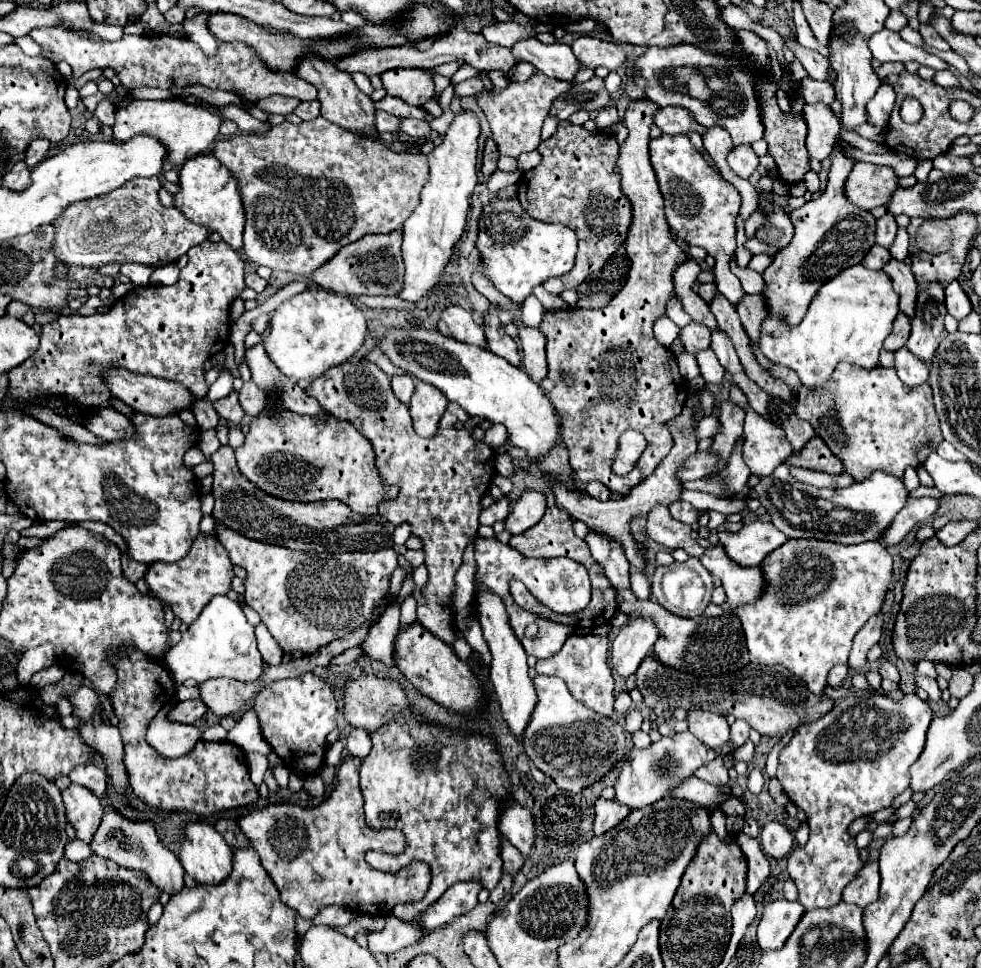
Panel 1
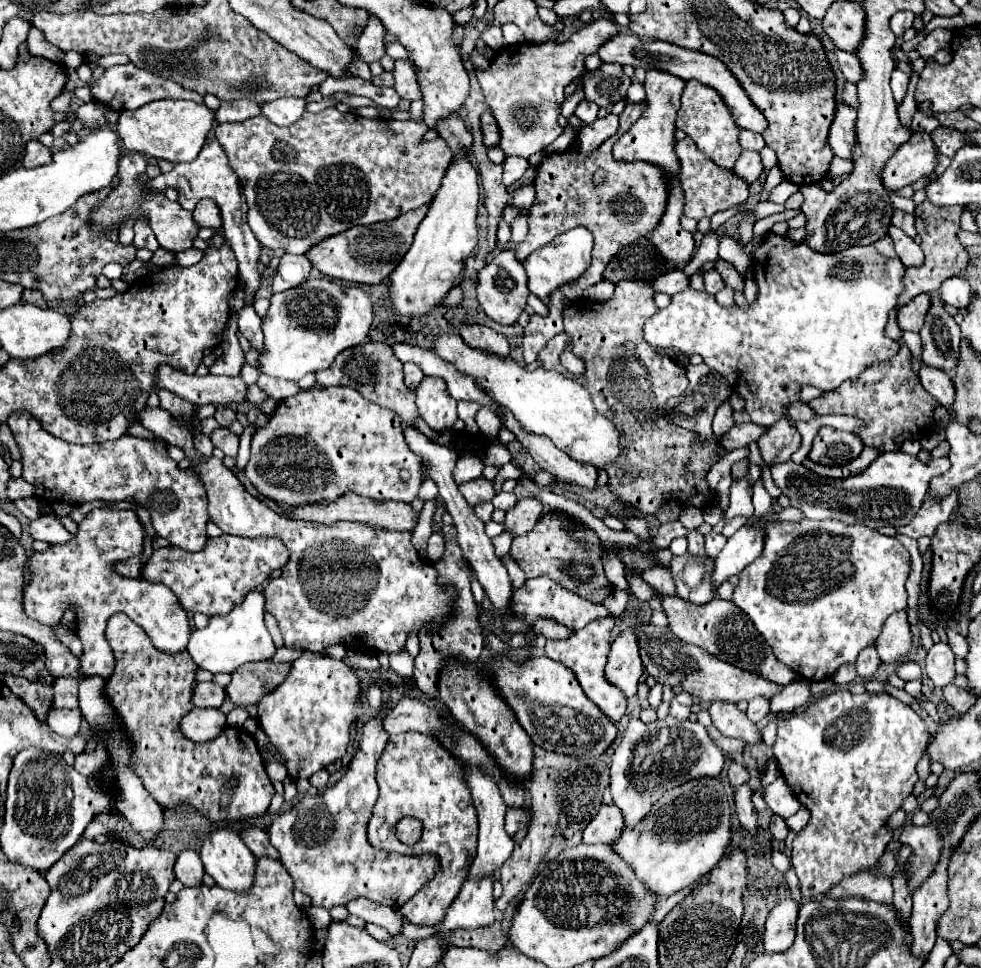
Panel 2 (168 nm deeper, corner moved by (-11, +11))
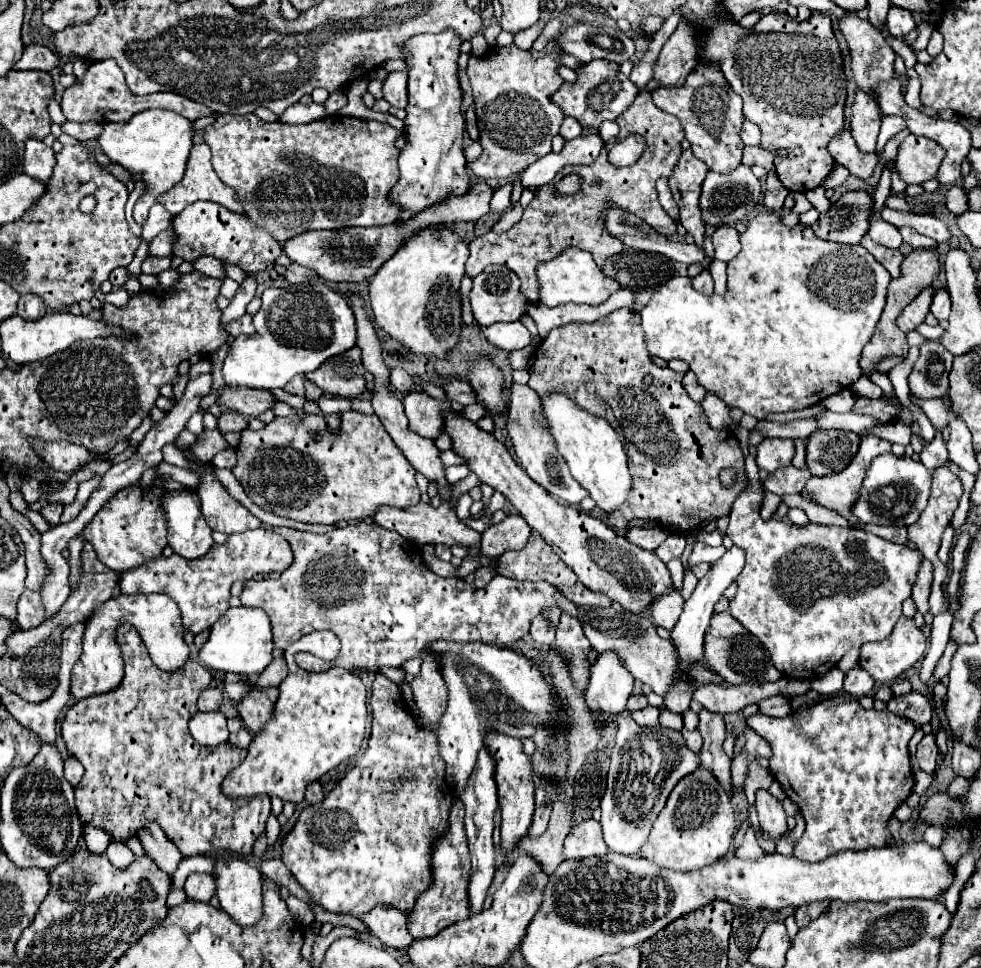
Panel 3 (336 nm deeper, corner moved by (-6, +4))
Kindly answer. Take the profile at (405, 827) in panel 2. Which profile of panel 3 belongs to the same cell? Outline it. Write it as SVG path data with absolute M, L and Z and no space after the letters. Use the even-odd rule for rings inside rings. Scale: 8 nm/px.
M377 676L373 682L373 694L371 694L371 708L373 708L373 728L371 728L371 736L367 742L367 750L363 752L361 760L357 762L355 768L351 768L341 782L335 784L335 788L323 798L323 802L309 806L299 820L295 822L295 826L283 836L281 840L281 860L283 864L289 868L289 872L295 876L295 880L307 890L309 898L313 904L321 906L327 912L337 912L337 914L351 914L351 916L363 916L365 912L369 912L375 906L391 906L397 908L401 912L411 912L411 908L415 906L417 896L427 890L427 886L431 884L431 866L429 866L429 852L431 852L431 844L433 840L447 828L447 816L449 816L449 808L455 800L455 796L451 796L451 792L447 792L447 784L443 784L443 760L439 760L439 752L435 752L435 736L431 736L431 732L427 732L427 728L419 728L415 718L411 716L409 708L405 706L403 698L401 698L401 690L395 682L391 682L385 676Z

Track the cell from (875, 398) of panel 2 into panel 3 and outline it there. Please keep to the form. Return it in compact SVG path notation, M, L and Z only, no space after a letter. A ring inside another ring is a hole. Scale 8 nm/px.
M881 396L879 400L871 400L871 398L857 398L855 406L853 406L855 414L867 414L871 418L875 418L879 424L893 424L899 414L901 414L901 404L899 400Z

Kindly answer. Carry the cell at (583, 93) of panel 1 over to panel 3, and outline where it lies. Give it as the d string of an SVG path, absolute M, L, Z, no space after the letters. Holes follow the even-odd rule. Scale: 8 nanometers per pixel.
M593 60L581 70L577 70L575 84L563 84L561 90L555 94L555 104L561 106L565 116L575 116L583 128L597 130L603 120L615 120L621 112L625 112L637 96L637 88L633 82L619 70L619 64L609 60Z

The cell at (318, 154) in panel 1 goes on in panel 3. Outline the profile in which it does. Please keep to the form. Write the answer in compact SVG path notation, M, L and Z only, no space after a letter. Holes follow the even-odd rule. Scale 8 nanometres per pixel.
M247 114L247 116L217 116L217 120L205 128L205 142L209 144L211 152L213 152L213 168L217 172L217 176L231 188L237 190L239 200L243 202L245 214L247 218L265 228L279 244L285 244L287 240L295 238L297 234L309 232L309 230L339 230L343 226L385 226L385 224L393 224L397 220L397 216L403 212L401 206L393 204L389 200L389 192L391 188L399 182L399 166L397 166L397 158L399 158L399 150L395 148L395 140L401 136L403 132L383 124L383 122L367 122L367 120L359 120L359 118L351 118L351 116L325 116L321 120L309 122L309 124L299 124L299 126L289 126L289 124L279 124L279 122L261 122L255 114Z

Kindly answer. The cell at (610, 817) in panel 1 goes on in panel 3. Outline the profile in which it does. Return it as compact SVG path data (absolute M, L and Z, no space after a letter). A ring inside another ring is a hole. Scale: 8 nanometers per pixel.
M593 818L575 826L569 832L569 836L565 838L563 854L571 860L581 860L581 858L589 858L589 856L605 856L607 852L609 852L609 848L603 840L601 824Z

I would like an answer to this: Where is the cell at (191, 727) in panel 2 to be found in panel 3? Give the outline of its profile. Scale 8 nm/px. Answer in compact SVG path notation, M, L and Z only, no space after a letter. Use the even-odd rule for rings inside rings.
M197 712L189 722L193 740L201 746L219 746L227 742L227 718L221 712Z

